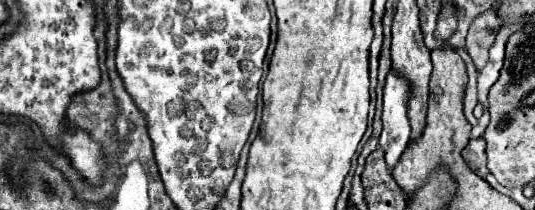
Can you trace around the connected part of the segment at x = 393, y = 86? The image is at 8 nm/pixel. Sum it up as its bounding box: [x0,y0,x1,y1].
[379,70,409,170]

